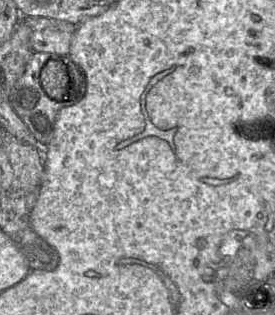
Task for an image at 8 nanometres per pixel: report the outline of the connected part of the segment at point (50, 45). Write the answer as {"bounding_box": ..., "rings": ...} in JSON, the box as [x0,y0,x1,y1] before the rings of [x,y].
{"bounding_box":[21,16,77,55],"rings":[[[22,16],[21,19],[31,28],[31,46],[34,53],[68,55],[77,25],[40,16]]]}

